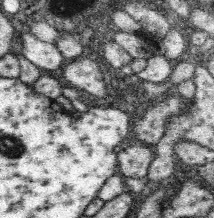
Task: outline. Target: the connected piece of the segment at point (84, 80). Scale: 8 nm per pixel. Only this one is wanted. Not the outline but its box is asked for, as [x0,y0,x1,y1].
[62,57,104,97]

